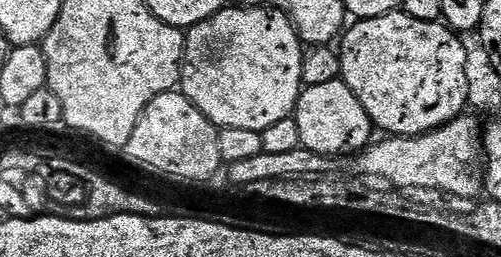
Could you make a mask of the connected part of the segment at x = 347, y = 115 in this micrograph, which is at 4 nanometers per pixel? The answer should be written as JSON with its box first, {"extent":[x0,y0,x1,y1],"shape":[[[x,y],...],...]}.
{"extent":[295,78,375,160],"shape":[[[340,78],[331,80],[331,84],[304,87],[297,97],[295,117],[302,147],[330,160],[336,160],[340,154],[356,155],[370,145],[372,134],[375,134],[373,121],[367,116],[363,104],[359,104],[355,92],[351,92]]]}

